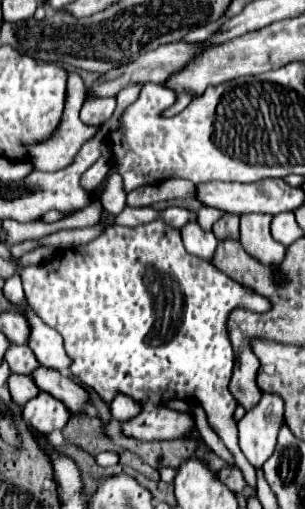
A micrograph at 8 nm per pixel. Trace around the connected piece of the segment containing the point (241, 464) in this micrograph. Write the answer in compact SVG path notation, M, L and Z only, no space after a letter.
M154 219L138 227L108 227L86 245L58 249L54 257L40 265L28 265L20 271L24 293L38 317L56 329L64 339L64 349L72 359L70 373L88 389L94 389L106 405L118 393L128 395L138 405L168 405L174 399L192 401L204 407L210 427L234 453L236 465L246 485L256 491L256 471L240 453L236 441L234 409L236 399L228 391L228 377L234 367L234 351L228 341L226 321L232 309L244 307L254 313L266 313L270 301L248 287L228 279L210 261L192 257L180 239L180 231Z

